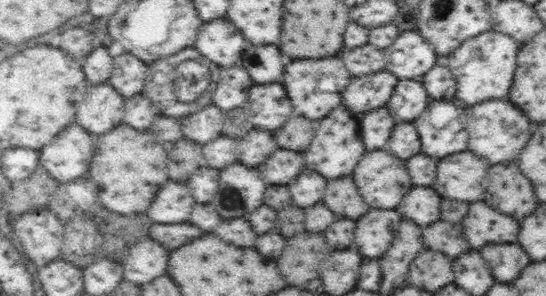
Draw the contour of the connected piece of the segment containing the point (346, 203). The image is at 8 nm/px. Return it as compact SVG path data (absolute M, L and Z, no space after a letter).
M352 176L338 178L334 182L326 184L326 194L324 194L324 204L340 216L348 218L358 218L366 214L369 208L358 198L358 188L354 186Z

